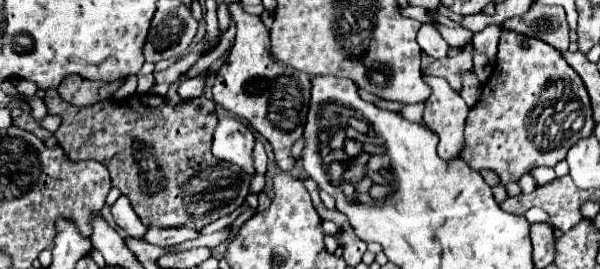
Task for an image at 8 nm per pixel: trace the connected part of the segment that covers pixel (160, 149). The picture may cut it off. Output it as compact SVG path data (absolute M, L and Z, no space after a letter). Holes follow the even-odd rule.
M48 89L44 95L44 103L48 107L48 113L60 115L64 121L60 129L54 133L58 145L64 149L66 157L70 161L82 161L82 159L94 159L108 167L112 185L126 195L140 217L140 221L146 227L190 227L190 229L204 229L208 223L230 215L238 207L244 205L244 199L248 195L250 187L250 175L234 165L234 163L214 163L212 155L212 131L216 129L216 109L210 99L196 97L180 107L172 107L164 97L158 95L132 95L122 101L106 99L92 107L72 107L70 103L64 103L56 89ZM74 121L92 121L82 123L74 129Z

